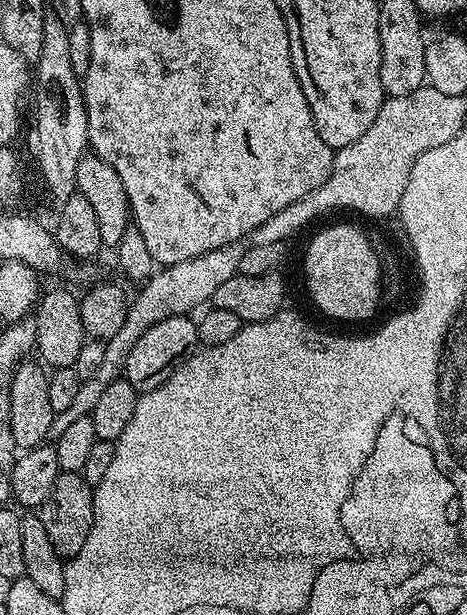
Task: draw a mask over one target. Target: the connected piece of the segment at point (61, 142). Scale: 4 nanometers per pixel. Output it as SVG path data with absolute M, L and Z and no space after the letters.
M45 18L42 22L44 37L41 53L34 65L36 119L30 135L30 153L38 165L40 175L50 195L50 207L37 212L40 225L53 234L60 225L60 209L76 193L76 167L87 152L87 111L83 101L80 77L72 72L69 62L68 29L63 20Z

